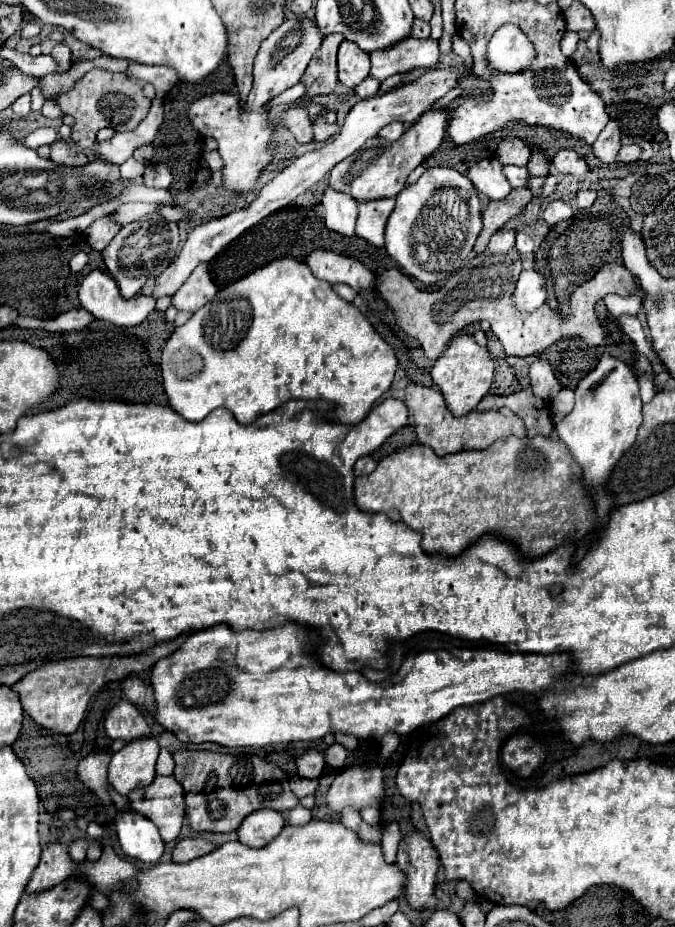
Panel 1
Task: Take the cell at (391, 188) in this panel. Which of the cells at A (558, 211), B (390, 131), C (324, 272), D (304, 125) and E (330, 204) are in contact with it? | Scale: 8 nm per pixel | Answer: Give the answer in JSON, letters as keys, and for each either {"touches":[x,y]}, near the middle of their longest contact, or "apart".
{"A":"apart","B":{"touches":[391,140]},"C":"apart","D":"apart","E":{"touches":[344,192]}}

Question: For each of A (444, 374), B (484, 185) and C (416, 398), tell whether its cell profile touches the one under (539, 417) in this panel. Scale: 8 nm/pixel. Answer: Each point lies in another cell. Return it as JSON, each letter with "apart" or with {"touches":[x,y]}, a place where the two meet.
{"A":{"touches":[481,400]},"B":"apart","C":{"touches":[523,422]}}

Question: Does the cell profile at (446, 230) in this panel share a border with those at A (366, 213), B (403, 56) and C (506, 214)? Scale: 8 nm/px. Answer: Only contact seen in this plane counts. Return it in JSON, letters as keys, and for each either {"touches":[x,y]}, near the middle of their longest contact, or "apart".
{"A":{"touches":[386,221]},"B":"apart","C":{"touches":[479,232]}}

